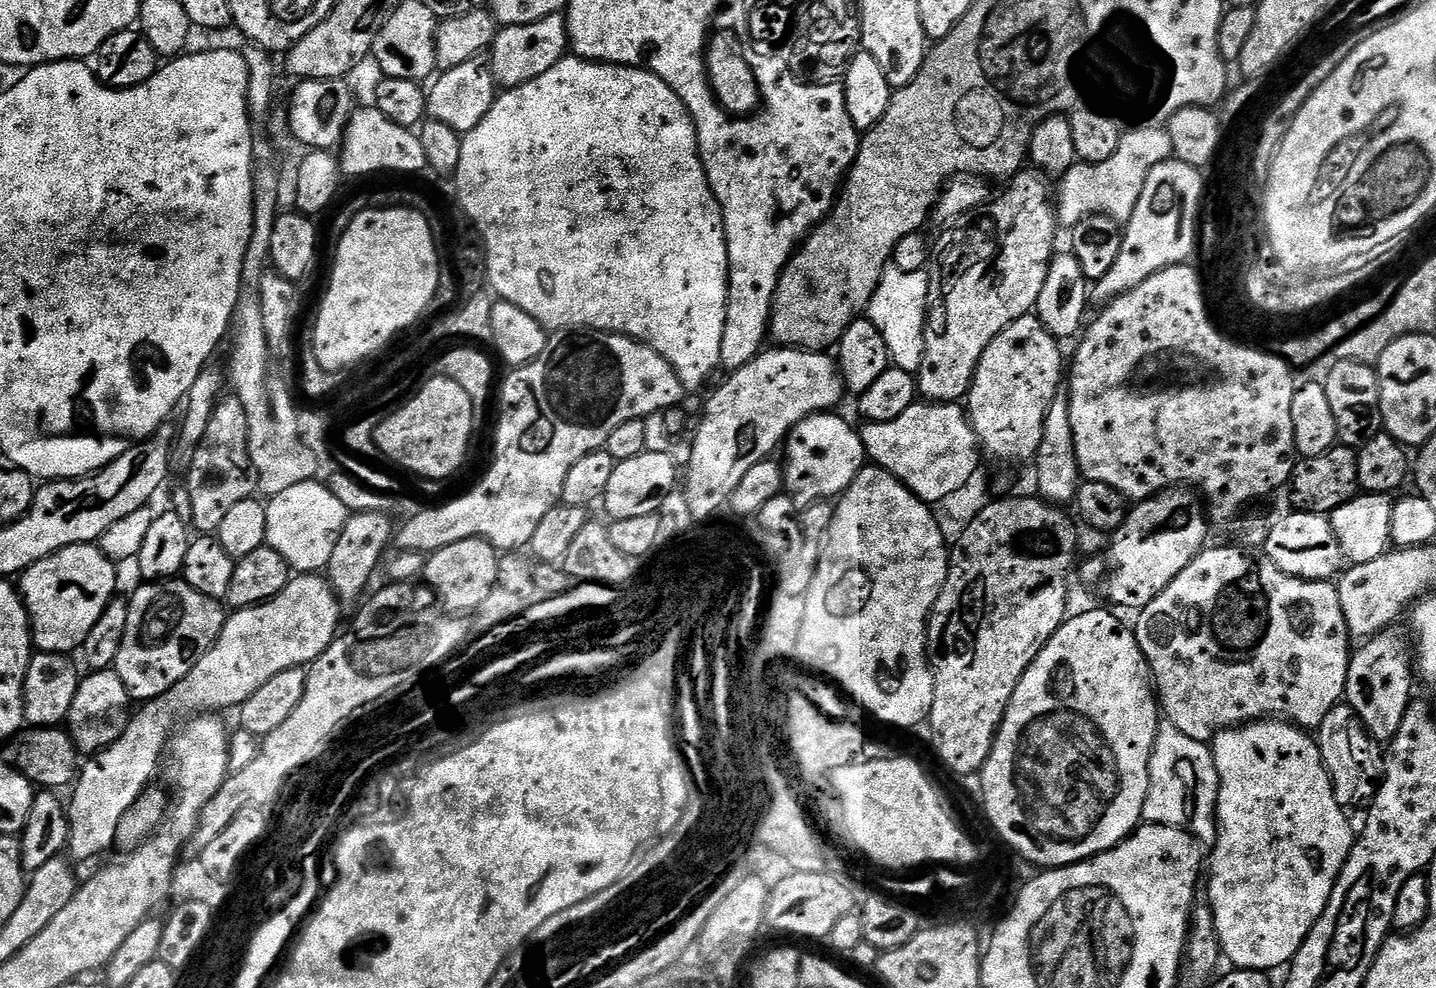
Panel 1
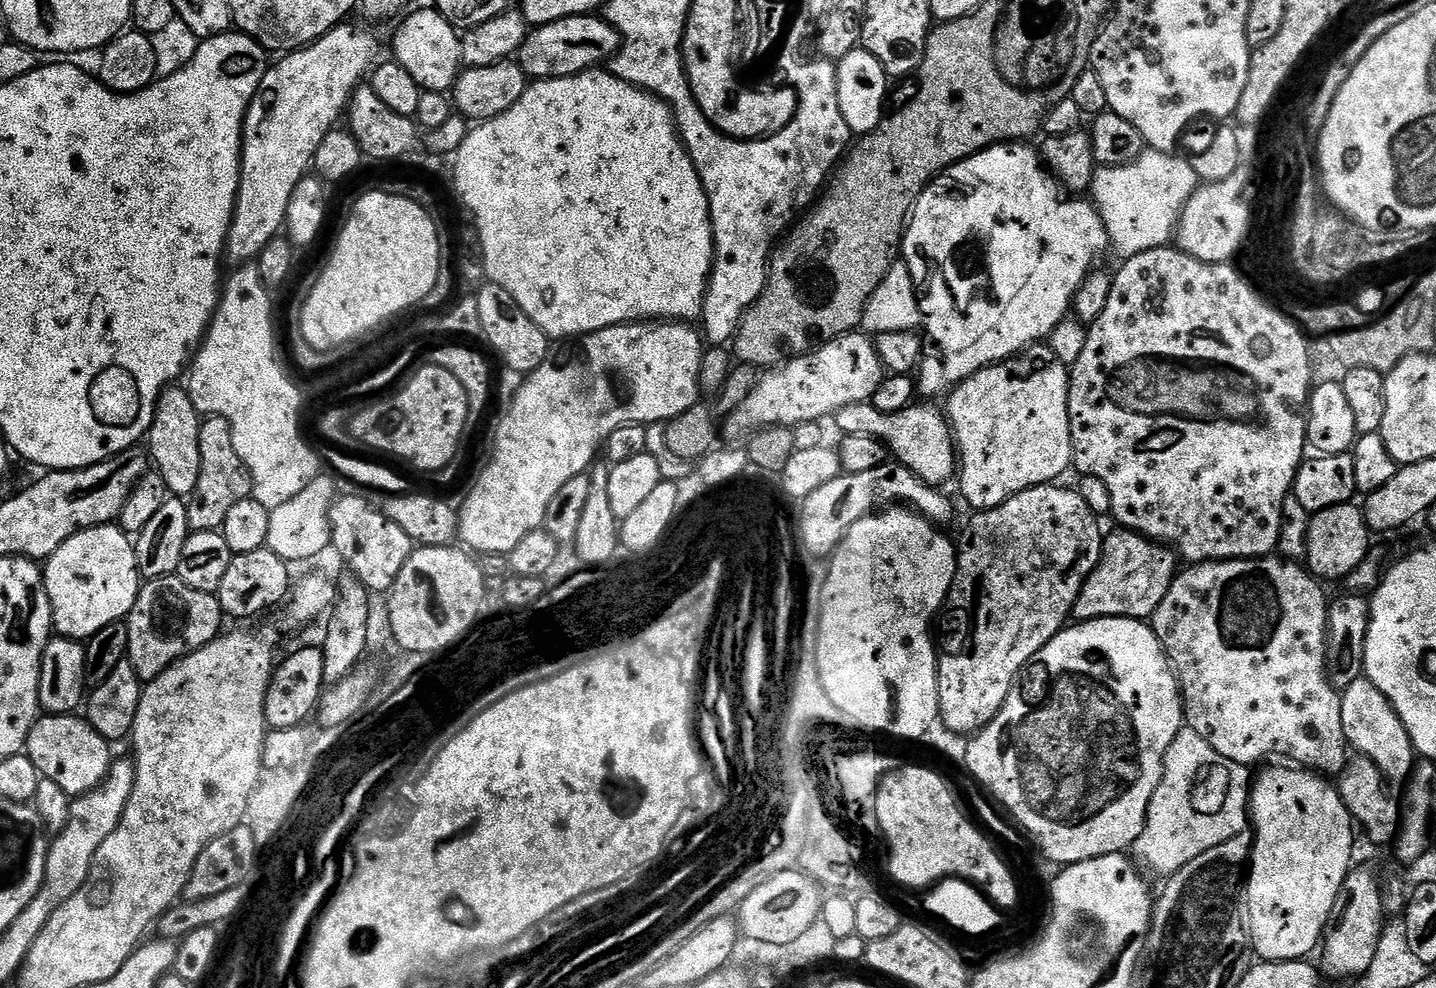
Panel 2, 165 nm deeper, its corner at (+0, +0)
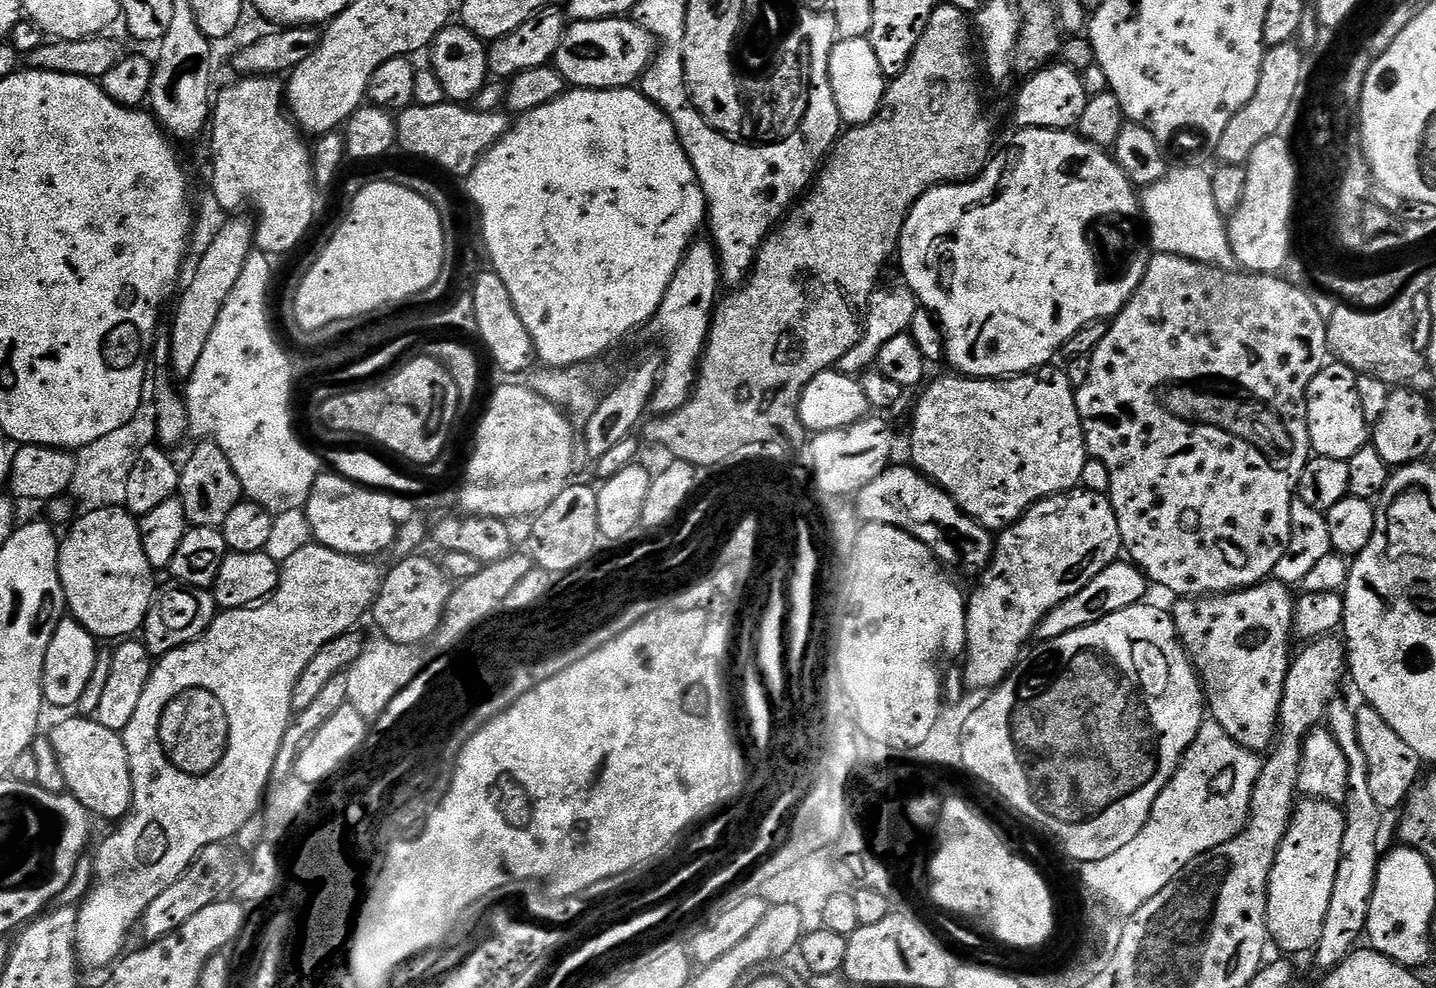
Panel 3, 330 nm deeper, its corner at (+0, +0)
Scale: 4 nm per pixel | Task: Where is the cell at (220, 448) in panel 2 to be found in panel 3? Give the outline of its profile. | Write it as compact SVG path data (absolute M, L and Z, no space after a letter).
M200 442L200 444L188 456L188 461L180 468L180 490L178 499L186 510L186 518L193 528L218 528L223 529L226 517L230 515L230 510L238 506L244 496L242 486L238 482L238 474L234 474L234 466L230 466L230 458L214 442Z

